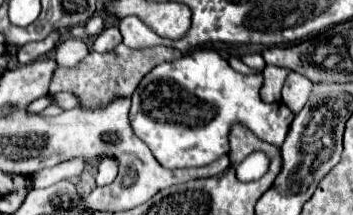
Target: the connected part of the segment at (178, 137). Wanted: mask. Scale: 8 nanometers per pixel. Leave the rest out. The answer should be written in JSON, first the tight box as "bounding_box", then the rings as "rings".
{"bounding_box":[130,50,294,168],"rings":[[[194,50],[190,54],[184,54],[182,58],[174,62],[162,62],[154,70],[150,70],[138,88],[132,94],[132,108],[130,108],[130,124],[138,138],[142,138],[156,160],[166,168],[188,168],[188,166],[206,166],[220,156],[228,154],[230,150],[230,132],[232,126],[242,124],[244,128],[250,128],[260,140],[270,142],[274,146],[282,146],[290,122],[294,120],[292,110],[284,102],[264,102],[260,98],[262,88],[262,74],[242,76],[238,74],[218,52],[214,50]]]}

